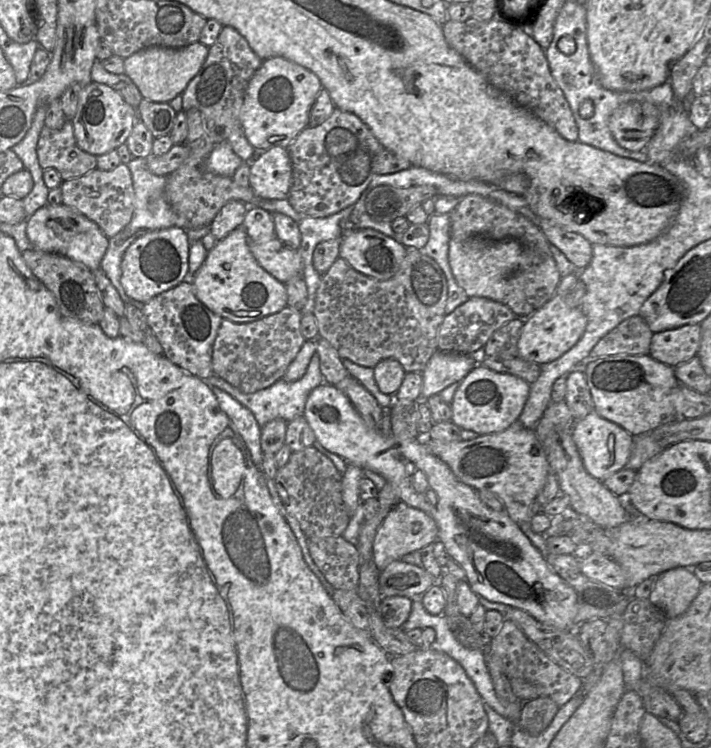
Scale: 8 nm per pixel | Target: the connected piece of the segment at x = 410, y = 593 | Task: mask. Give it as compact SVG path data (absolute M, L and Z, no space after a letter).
M402 560L391 562L379 573L379 591L382 598L405 596L418 598L437 580L422 566Z

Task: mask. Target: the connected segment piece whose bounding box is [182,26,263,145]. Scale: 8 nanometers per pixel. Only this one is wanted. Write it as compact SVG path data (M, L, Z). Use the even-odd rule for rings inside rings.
M224 26L216 42L209 47L207 58L199 72L183 91L182 111L191 108L200 111L204 127L215 145L227 141L235 128L242 127L240 115L246 88L262 63L263 60L236 29Z

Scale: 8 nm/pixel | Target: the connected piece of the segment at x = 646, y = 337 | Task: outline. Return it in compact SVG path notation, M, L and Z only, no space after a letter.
M640 315L632 316L598 341L590 353L590 359L618 354L647 355L653 335Z

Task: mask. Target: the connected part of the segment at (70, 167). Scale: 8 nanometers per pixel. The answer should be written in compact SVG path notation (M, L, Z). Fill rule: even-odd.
M65 120L61 129L44 127L37 143L37 157L43 170L53 168L58 171L63 181L81 177L97 168L97 156L87 153L77 145L72 120Z

